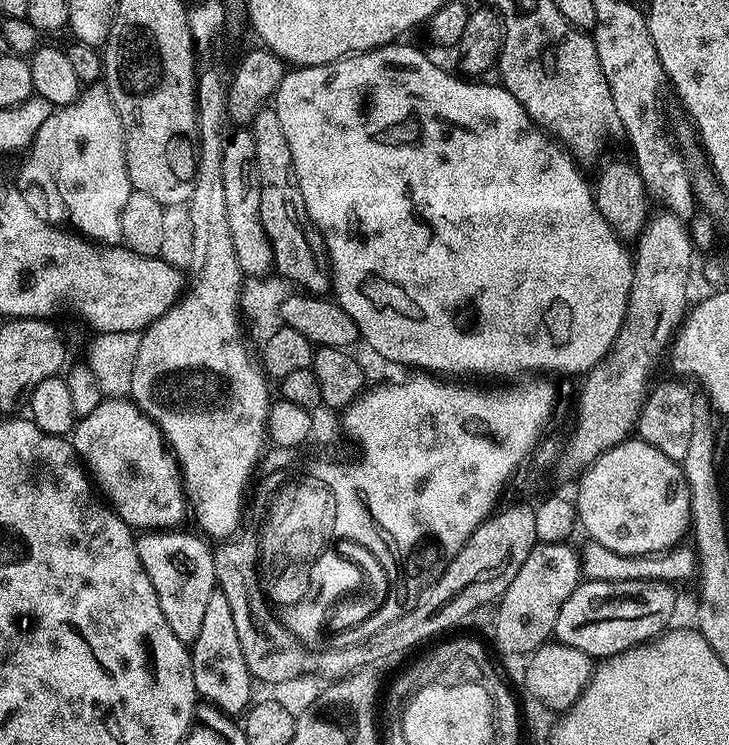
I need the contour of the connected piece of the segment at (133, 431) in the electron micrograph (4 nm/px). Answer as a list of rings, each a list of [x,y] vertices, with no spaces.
[[[105,398],[101,400],[100,404],[90,412],[90,414],[81,417],[77,421],[76,427],[70,436],[73,448],[76,451],[77,456],[83,462],[85,469],[91,474],[95,485],[99,488],[99,491],[105,496],[105,499],[109,502],[109,505],[119,514],[122,519],[127,522],[128,526],[134,530],[139,530],[144,532],[155,531],[155,530],[168,530],[177,527],[185,514],[188,511],[188,497],[186,489],[183,485],[183,475],[179,468],[179,463],[176,461],[174,455],[171,454],[167,441],[164,438],[159,427],[152,419],[150,419],[136,404],[126,398]]]

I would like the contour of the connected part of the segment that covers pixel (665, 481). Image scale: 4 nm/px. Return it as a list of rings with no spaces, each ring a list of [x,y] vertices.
[[[629,438],[618,446],[606,450],[583,472],[575,487],[576,486],[574,503],[579,527],[581,529],[584,527],[585,530],[589,532],[587,535],[591,537],[591,539],[598,541],[602,546],[606,546],[606,550],[614,550],[623,556],[655,556],[677,547],[677,545],[683,541],[680,539],[682,539],[683,536],[687,537],[689,535],[690,525],[692,523],[692,511],[690,510],[690,490],[688,489],[688,483],[684,477],[684,469],[677,461],[666,458],[666,454],[662,454],[662,450],[654,450],[654,446],[650,446],[642,439]]]

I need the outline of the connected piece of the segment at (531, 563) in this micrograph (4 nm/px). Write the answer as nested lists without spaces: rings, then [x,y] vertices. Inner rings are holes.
[[[568,542],[537,543],[530,550],[526,562],[519,567],[518,574],[514,575],[514,580],[495,605],[498,651],[524,658],[553,639],[562,602],[566,602],[566,598],[570,598],[570,594],[574,594],[574,590],[582,583],[578,552],[570,545]]]

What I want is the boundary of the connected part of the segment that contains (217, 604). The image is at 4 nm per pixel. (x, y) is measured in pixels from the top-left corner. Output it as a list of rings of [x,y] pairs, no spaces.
[[[219,590],[210,594],[210,603],[207,604],[206,614],[202,618],[202,630],[196,641],[190,645],[190,651],[197,697],[233,718],[239,717],[253,703],[254,679],[247,669],[246,659],[242,656],[242,645],[238,642],[229,599]]]

